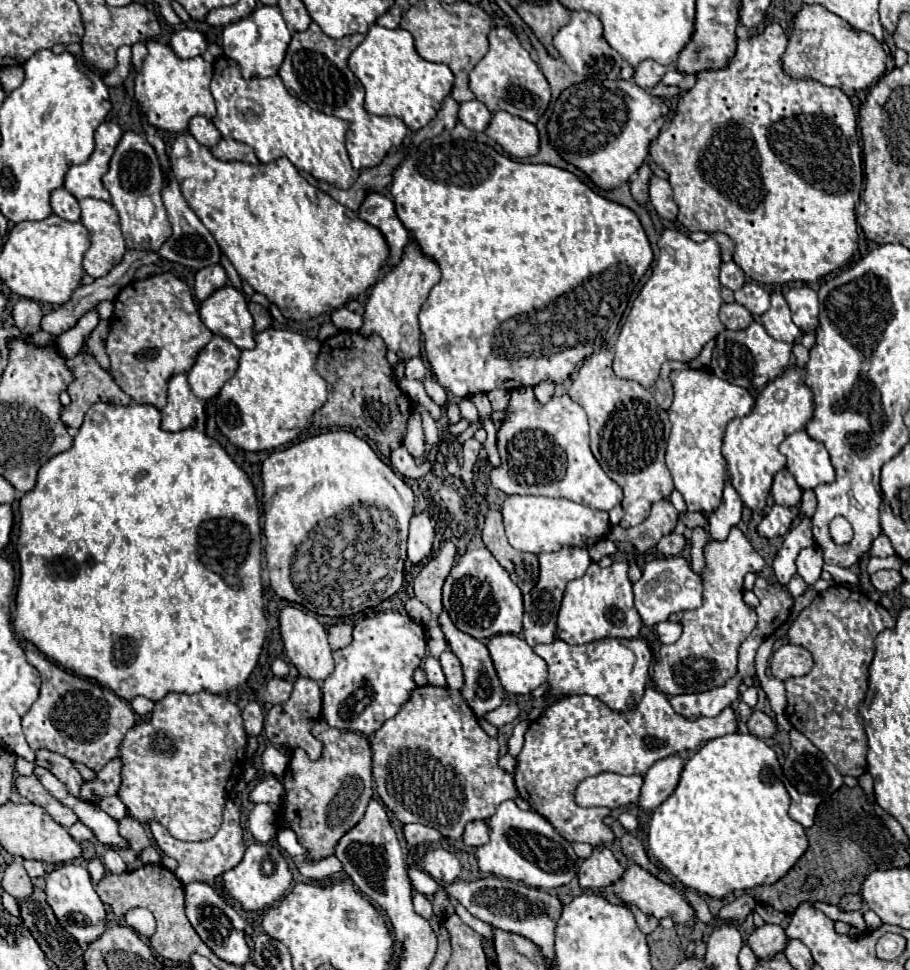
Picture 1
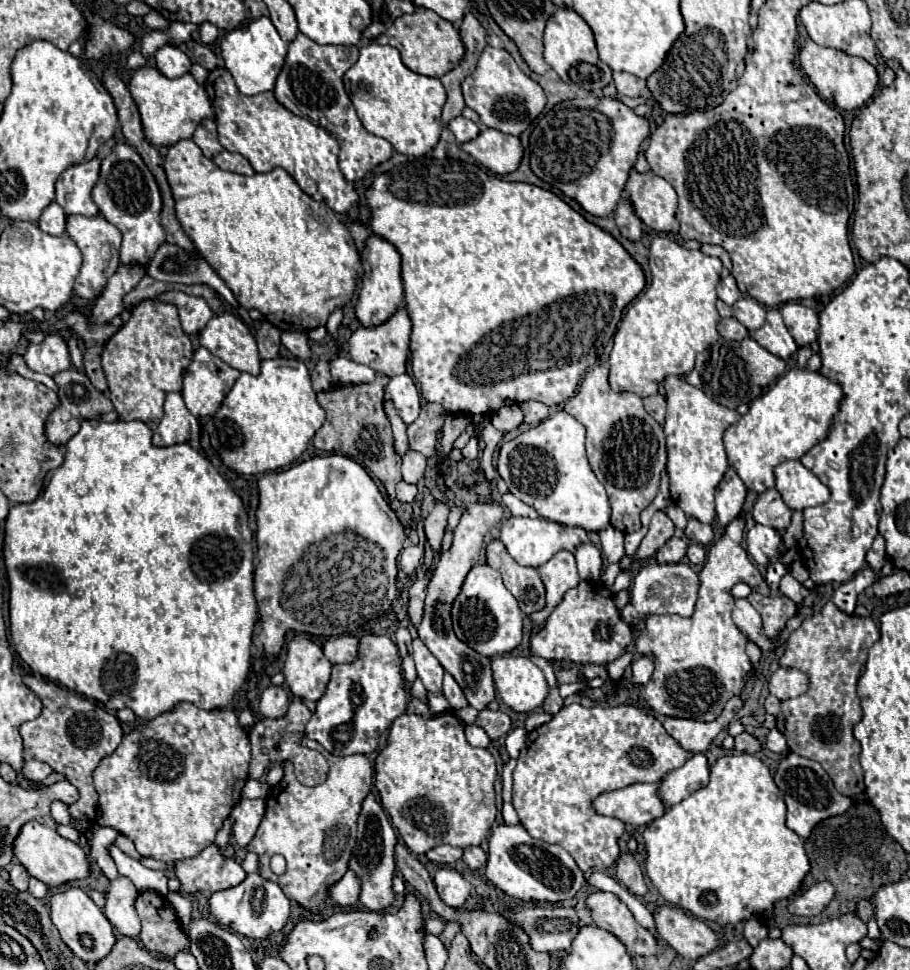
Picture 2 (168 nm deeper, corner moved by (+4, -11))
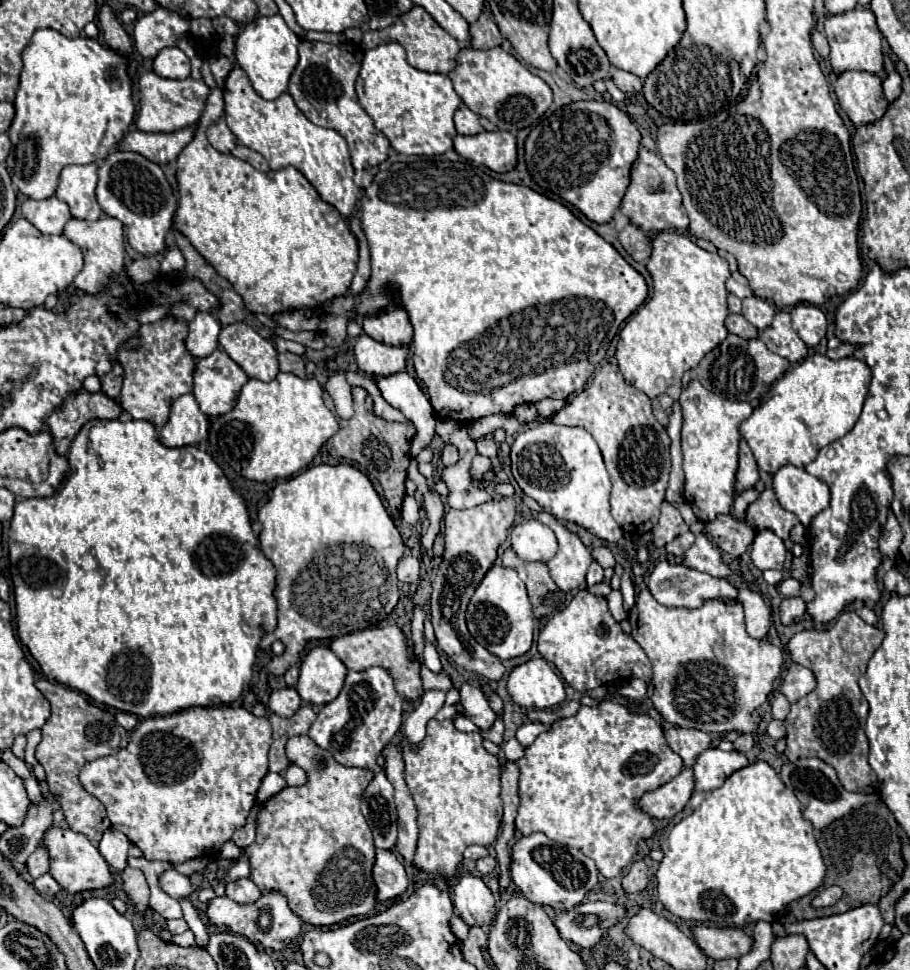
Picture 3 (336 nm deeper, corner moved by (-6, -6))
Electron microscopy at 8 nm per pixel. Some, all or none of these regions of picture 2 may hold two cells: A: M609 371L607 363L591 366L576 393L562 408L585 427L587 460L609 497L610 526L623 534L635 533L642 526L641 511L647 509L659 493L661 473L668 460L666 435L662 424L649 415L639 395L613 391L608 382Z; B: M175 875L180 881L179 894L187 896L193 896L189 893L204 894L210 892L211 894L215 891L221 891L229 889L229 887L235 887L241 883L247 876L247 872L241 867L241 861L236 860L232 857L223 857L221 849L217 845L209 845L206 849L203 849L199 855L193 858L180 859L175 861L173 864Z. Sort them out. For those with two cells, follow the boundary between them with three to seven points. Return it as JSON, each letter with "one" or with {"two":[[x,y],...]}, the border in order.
{"A":"one","B":"one"}

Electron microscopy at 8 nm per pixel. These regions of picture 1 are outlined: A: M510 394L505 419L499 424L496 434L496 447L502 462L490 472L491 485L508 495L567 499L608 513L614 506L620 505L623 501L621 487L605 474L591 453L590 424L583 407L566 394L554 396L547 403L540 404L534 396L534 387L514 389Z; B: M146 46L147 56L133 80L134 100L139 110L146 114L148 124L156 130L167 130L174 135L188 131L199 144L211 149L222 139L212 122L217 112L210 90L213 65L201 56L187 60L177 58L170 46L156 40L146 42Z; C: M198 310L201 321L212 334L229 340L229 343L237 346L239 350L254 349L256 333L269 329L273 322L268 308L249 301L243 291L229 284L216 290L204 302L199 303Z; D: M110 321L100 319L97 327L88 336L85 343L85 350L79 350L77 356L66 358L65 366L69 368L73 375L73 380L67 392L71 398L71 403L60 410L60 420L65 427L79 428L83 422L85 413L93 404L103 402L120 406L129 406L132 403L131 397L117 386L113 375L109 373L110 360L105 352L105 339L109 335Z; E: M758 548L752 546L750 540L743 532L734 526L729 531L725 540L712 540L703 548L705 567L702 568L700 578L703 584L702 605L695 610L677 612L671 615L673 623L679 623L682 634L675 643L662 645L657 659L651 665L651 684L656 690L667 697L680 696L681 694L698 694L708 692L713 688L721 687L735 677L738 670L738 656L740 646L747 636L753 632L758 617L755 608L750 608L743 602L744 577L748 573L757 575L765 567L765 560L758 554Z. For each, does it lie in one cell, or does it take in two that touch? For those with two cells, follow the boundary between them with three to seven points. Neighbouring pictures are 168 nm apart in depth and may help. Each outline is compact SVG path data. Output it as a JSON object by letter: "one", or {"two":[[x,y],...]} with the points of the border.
{"A":"one","B":{"two":[[211,120],[204,115],[197,114],[188,122],[188,130]]},"C":{"two":[[248,300],[247,308],[252,317],[253,328],[256,332]]},"D":{"two":[[85,349],[96,361],[108,371]]},"E":"one"}

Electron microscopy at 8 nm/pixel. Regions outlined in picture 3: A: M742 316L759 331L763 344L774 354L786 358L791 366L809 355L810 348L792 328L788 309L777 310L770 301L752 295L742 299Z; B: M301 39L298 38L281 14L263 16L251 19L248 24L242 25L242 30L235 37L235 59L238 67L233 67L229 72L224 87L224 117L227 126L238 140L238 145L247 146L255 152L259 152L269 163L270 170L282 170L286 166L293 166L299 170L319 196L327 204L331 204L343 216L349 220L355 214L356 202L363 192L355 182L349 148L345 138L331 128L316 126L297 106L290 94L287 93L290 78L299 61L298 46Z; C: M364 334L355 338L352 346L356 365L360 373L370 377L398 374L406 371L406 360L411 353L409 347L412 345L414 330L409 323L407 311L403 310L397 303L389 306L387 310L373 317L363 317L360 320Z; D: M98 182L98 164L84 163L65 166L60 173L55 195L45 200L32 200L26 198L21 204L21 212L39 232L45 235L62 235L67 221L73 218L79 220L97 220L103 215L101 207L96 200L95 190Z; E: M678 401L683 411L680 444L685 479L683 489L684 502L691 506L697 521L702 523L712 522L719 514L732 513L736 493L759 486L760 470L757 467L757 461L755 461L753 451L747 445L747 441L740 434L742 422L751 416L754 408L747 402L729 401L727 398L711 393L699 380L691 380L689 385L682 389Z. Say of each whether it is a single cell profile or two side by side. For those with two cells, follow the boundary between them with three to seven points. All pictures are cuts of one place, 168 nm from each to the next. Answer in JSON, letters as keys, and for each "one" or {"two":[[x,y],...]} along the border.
{"A":{"two":[[777,310],[770,324],[759,332]]},"B":{"two":[[238,67],[246,74],[252,87],[264,99],[271,100],[281,93],[286,93]]},"C":{"two":[[364,334],[366,333],[385,344],[403,345],[408,348]]},"D":{"two":[[54,196],[68,207],[71,216]]},"E":{"two":[[741,437],[737,444],[737,468],[733,487],[736,492]]}}

